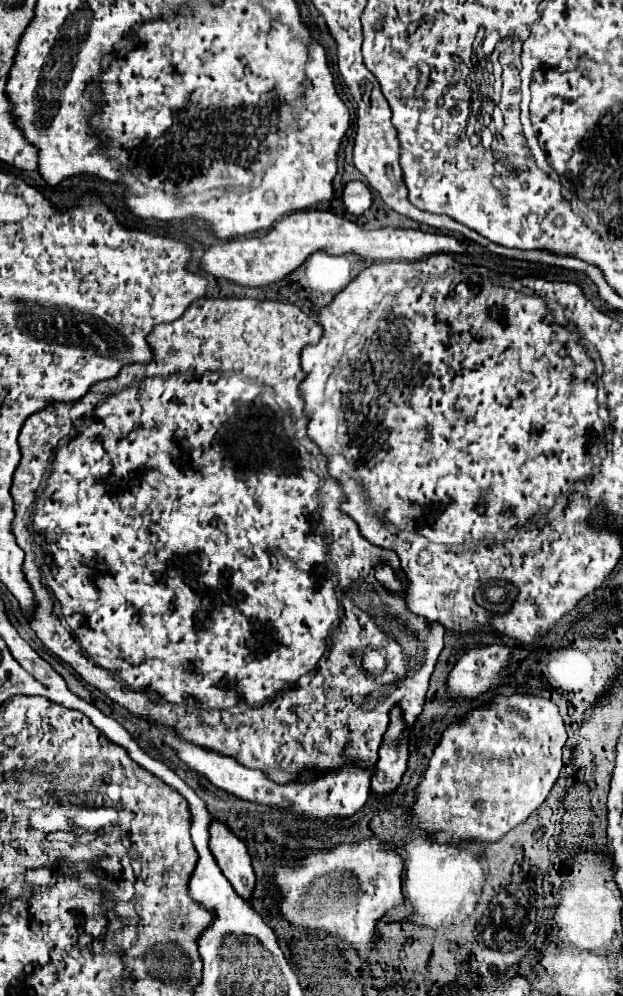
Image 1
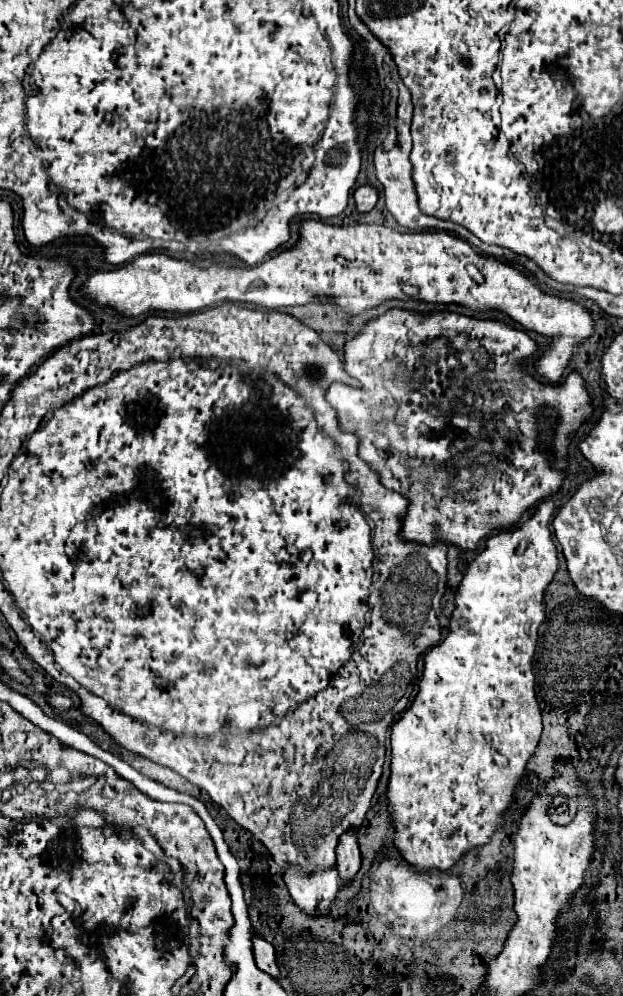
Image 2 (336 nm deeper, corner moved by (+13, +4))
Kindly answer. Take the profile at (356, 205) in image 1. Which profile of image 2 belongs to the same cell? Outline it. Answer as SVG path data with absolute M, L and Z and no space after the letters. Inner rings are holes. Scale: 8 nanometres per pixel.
M369 184L357 188L353 196L355 196L355 204L357 204L357 210L359 210L359 212L371 212L373 206L377 204L377 200L379 200L377 188L373 188L373 186L369 186Z

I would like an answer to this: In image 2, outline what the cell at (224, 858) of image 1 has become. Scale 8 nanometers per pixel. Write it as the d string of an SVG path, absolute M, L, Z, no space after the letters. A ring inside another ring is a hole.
M255 936L253 948L255 948L255 962L257 962L257 968L259 968L261 972L267 972L271 978L279 980L279 968L277 968L277 964L275 964L273 946L271 946L269 942L265 942L263 938Z

